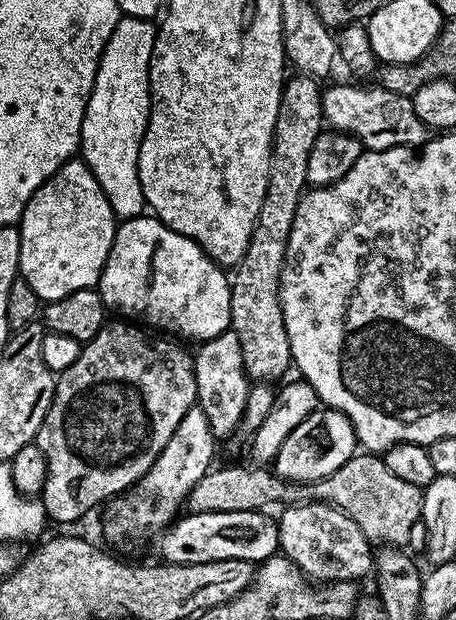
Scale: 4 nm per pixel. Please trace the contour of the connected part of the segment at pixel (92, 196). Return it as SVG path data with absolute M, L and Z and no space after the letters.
M80 157L70 158L37 189L23 212L19 223L20 277L31 284L31 292L42 303L63 300L71 292L96 287L118 225L91 168Z

